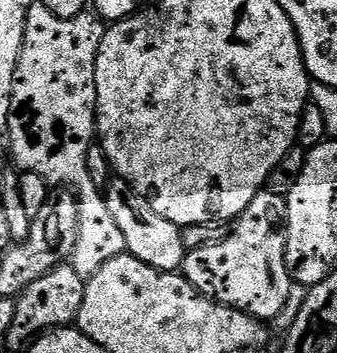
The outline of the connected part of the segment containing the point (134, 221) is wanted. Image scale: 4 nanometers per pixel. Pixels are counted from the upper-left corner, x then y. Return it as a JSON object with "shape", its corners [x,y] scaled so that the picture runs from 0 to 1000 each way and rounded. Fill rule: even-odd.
{"shape":[[[350,504],[320,507],[312,524],[312,564],[323,584],[323,606],[335,629],[347,629],[347,652],[371,671],[374,722],[430,742],[430,754],[454,754],[481,771],[531,771],[543,756],[561,705],[543,683],[543,646],[528,635],[501,629],[501,618],[478,618],[424,567],[383,516]]]}

